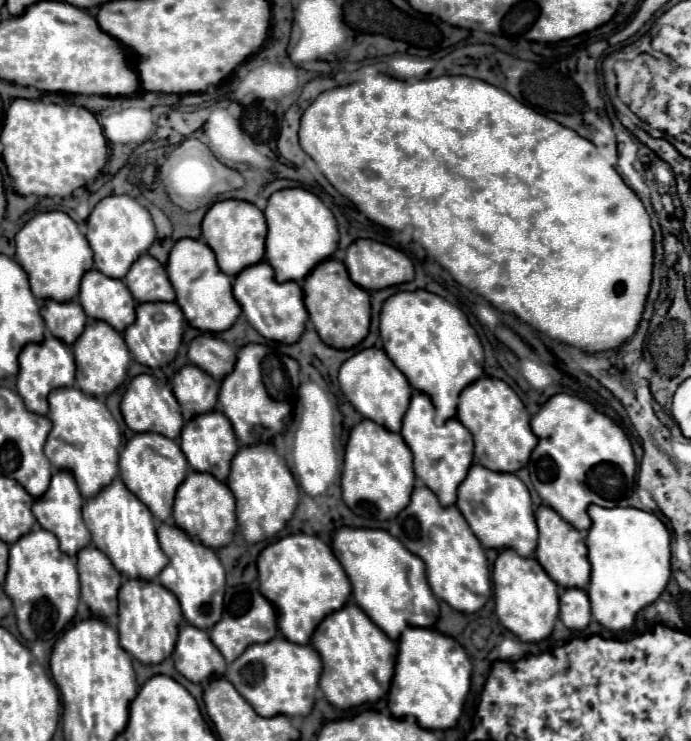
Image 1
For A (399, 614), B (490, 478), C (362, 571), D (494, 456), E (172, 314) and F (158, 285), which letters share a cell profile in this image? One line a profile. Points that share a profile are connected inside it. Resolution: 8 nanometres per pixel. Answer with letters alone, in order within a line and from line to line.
A C
B
D
E
F

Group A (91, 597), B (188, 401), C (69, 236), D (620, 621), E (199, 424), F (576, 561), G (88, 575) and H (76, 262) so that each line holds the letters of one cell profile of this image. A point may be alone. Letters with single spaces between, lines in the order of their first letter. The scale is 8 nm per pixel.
A G
B
C H
D
E
F

